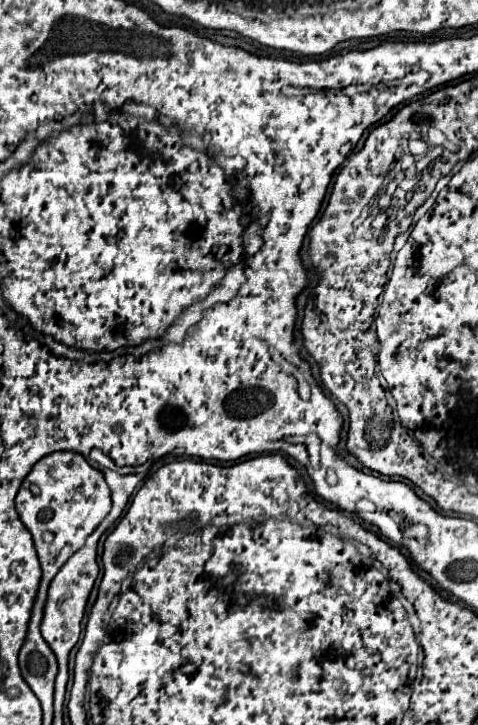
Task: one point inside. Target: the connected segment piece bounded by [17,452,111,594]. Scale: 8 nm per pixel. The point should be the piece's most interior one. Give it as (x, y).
(63, 499)

